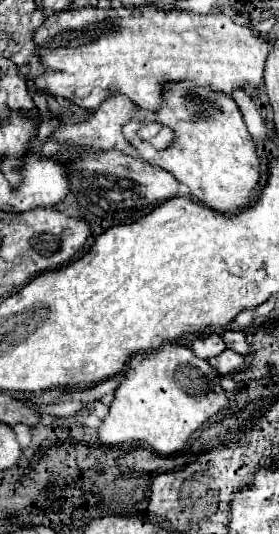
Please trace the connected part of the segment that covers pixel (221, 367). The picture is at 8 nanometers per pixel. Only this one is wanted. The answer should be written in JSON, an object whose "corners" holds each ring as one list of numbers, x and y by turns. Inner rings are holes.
{"corners":[[225,349,223,353,219,353,217,357,213,357,209,363,219,371,219,375,229,375,233,371,239,371,239,367,243,365,243,355,231,351,231,349]]}

